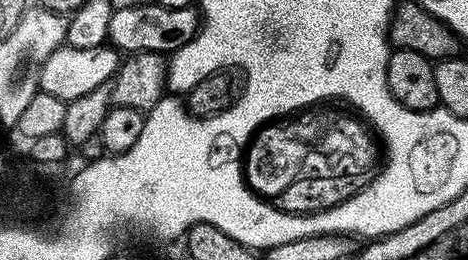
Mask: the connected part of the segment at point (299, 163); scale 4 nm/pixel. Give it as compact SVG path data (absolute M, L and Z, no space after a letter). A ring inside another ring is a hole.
M302 103L296 105L292 111L284 111L282 125L270 125L262 135L250 135L246 141L242 159L244 161L244 177L246 189L252 187L254 197L262 201L262 205L275 209L284 215L284 207L280 205L280 189L288 185L294 187L298 179L308 181L322 181L322 179L336 179L336 175L326 175L326 161L332 167L332 149L328 149L328 139L334 133L332 125L322 125L322 107L316 103Z

